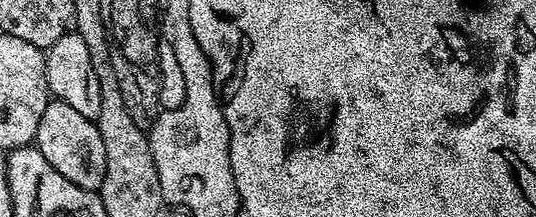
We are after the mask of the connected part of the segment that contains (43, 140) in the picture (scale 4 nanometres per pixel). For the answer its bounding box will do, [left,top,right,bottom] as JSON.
[34,99,106,193]

